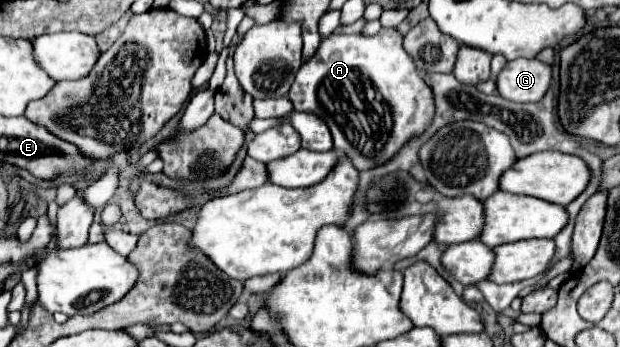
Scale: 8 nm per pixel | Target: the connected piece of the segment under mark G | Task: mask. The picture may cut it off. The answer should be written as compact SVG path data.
M517 58L497 76L497 92L511 102L541 102L553 82L551 66L537 58Z

